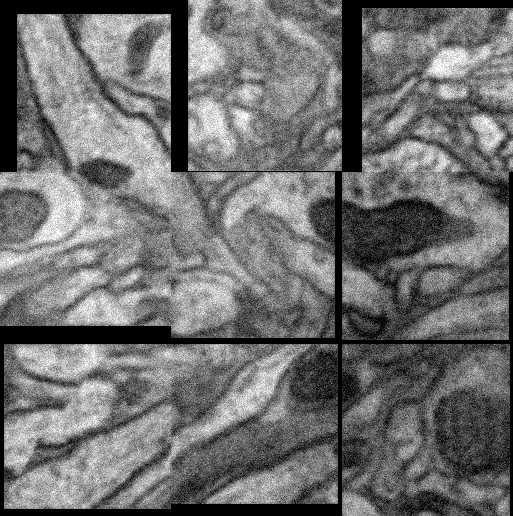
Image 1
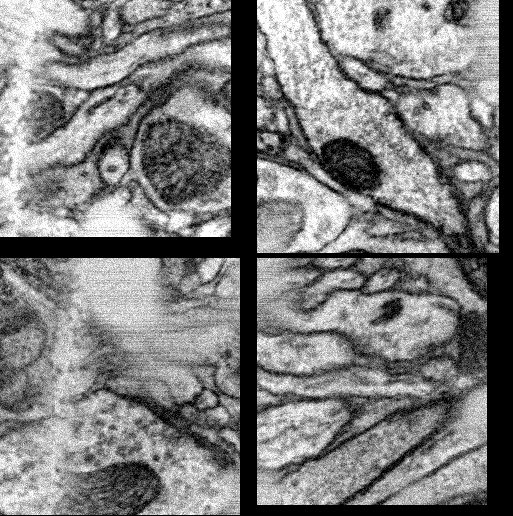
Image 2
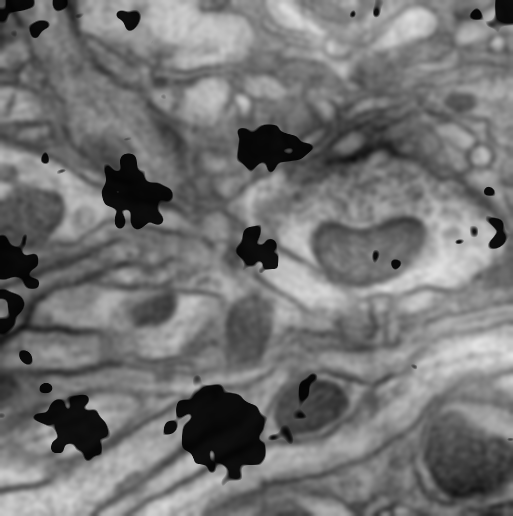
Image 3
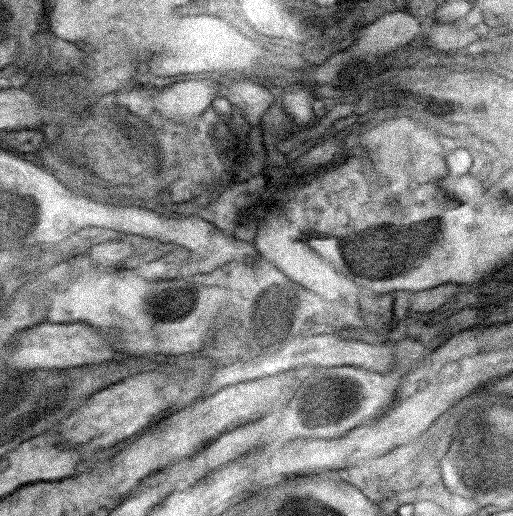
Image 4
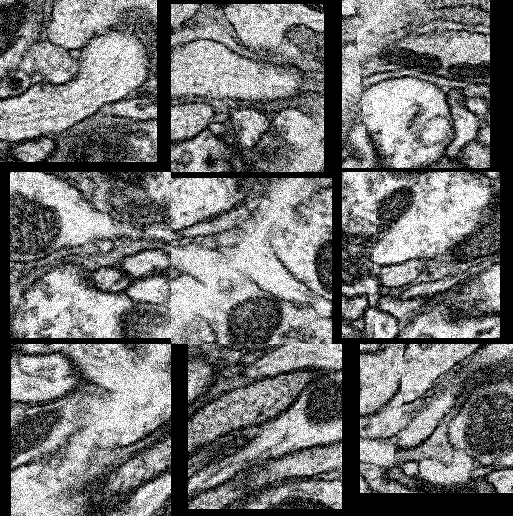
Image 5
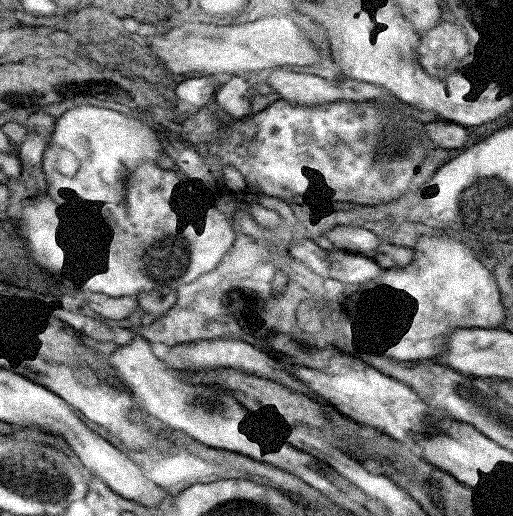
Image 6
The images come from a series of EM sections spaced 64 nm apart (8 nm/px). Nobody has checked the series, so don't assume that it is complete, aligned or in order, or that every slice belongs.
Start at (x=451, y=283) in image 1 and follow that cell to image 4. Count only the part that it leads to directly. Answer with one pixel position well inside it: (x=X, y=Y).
(x=425, y=302)

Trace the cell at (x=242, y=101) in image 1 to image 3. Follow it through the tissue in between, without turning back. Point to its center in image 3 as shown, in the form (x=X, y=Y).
(x=264, y=87)

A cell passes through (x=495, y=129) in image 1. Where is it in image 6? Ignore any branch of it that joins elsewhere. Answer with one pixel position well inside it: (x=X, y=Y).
(x=15, y=131)

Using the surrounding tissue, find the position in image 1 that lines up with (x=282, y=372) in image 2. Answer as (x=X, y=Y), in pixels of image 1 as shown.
(x=42, y=378)

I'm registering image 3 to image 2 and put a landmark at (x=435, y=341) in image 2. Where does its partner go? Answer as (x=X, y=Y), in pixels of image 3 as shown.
(x=205, y=339)

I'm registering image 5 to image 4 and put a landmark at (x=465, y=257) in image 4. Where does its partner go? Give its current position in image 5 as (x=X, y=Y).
(x=438, y=231)

